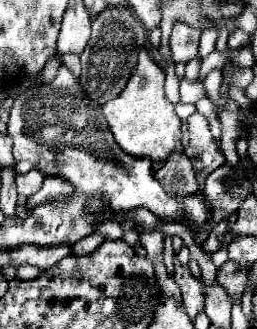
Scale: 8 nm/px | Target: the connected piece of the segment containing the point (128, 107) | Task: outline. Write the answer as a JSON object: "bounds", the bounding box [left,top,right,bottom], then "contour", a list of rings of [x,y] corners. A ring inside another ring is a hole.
{"bounds":[103,50,183,170],"contour":[[[141,50],[135,70],[127,80],[127,88],[123,88],[115,100],[109,100],[103,104],[103,114],[115,136],[115,142],[127,154],[151,158],[153,170],[159,170],[159,166],[163,166],[163,162],[167,160],[167,154],[175,150],[177,152],[183,150],[181,130],[179,130],[181,120],[175,114],[173,104],[167,100],[163,92],[163,80],[165,80],[165,72],[149,58],[147,50]]]}

